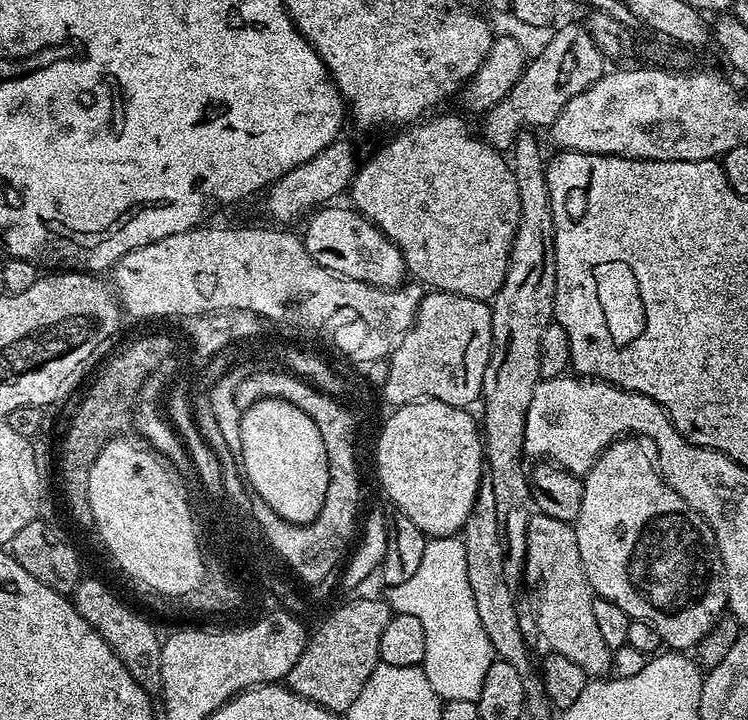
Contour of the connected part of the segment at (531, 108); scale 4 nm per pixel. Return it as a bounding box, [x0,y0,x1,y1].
[482,22,606,154]

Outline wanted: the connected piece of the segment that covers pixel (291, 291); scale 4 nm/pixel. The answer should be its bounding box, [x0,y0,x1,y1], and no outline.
[110,226,425,366]

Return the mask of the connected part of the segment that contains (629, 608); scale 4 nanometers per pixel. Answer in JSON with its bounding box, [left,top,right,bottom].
[574,439,728,649]

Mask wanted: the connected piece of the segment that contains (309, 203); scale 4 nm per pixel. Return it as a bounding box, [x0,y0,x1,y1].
[263,138,358,226]

